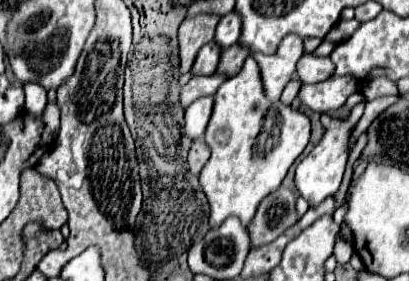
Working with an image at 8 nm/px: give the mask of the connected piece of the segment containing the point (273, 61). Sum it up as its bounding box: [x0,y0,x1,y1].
[252,34,304,100]

